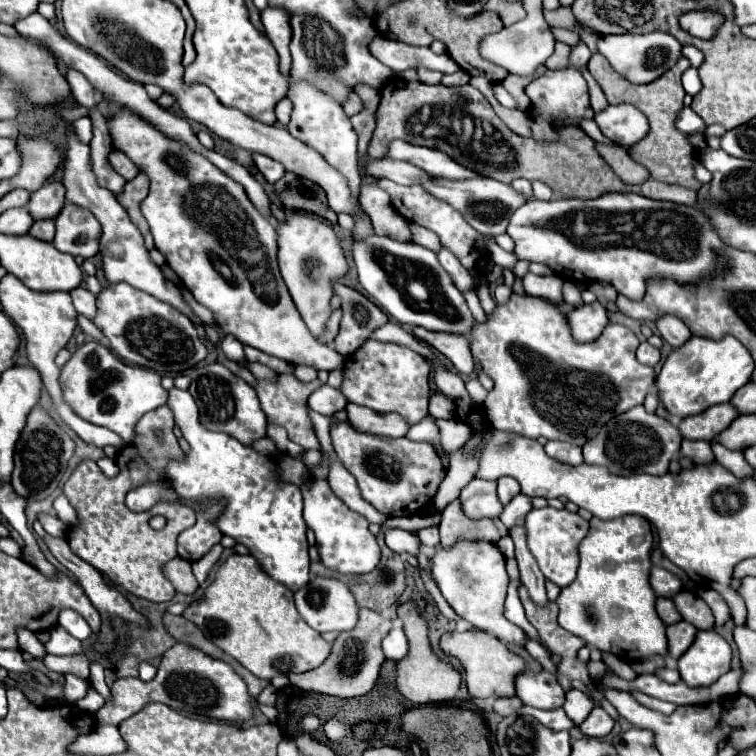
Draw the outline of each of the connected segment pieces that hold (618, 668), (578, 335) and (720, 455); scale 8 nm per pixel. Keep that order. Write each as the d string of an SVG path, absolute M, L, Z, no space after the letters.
M602 652L602 659L610 671L615 675L619 675L621 679L631 681L631 679L635 679L635 677L637 677L637 673L633 673L633 669L631 669L625 661L619 659L617 656L611 653Z
M601 303L583 305L567 315L571 335L577 343L589 343L601 335L607 325L607 309Z
M713 443L713 453L719 465L723 465L727 471L731 471L733 475L737 475L737 479L745 479L745 477L753 477L755 469L745 461L741 451L729 451L719 443Z

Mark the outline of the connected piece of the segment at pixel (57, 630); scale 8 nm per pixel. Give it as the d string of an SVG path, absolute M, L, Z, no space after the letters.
M57 625L57 627L51 629L49 653L51 655L75 655L75 653L81 653L81 641L71 637L61 625Z

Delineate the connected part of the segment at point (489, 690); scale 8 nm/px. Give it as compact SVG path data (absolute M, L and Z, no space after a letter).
M471 629L465 633L445 633L439 641L439 647L445 655L461 661L465 669L465 683L471 697L513 697L515 695L513 679L519 671L525 669L525 661L519 655L511 653L497 637L479 629Z

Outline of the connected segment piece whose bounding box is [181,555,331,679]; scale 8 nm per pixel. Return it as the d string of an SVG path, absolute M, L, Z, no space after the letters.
M231 555L219 567L203 599L189 605L181 615L191 619L191 623L195 623L221 651L261 679L273 679L277 673L289 675L311 671L319 667L331 651L331 643L323 641L321 635L299 617L293 593L267 577L251 555Z

